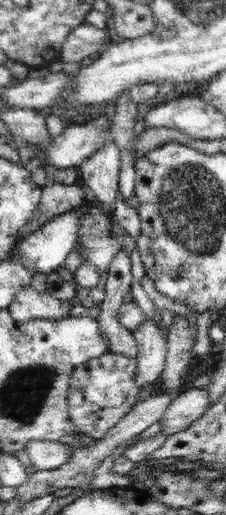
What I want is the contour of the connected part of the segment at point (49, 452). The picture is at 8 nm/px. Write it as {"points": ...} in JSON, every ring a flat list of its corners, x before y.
{"points":[[31,441,24,447,31,464,39,471,62,467,74,450,71,445,59,441]]}

